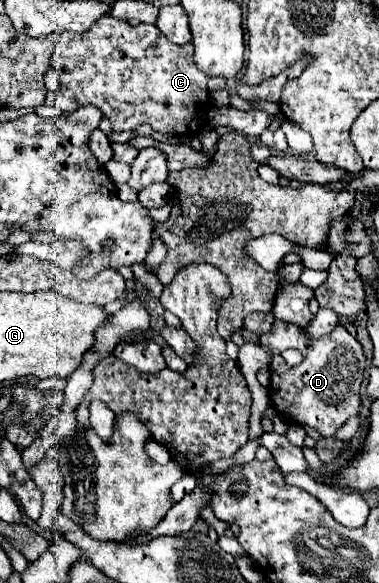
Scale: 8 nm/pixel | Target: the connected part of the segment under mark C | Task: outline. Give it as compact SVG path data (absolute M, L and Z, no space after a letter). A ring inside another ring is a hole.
M105 16L83 34L61 34L59 44L53 48L49 66L57 70L61 82L57 106L63 112L73 112L87 104L97 106L111 122L113 132L135 130L141 124L149 124L153 130L167 136L189 136L195 134L207 120L207 110L211 106L211 96L207 94L209 76L195 66L191 42L183 46L173 44L155 24L131 26L125 20Z

